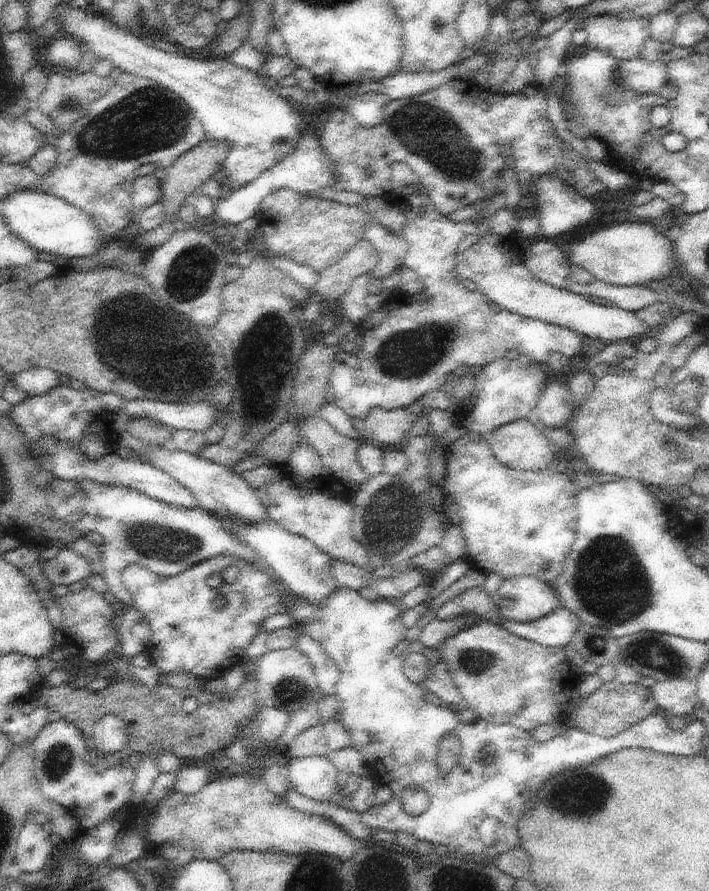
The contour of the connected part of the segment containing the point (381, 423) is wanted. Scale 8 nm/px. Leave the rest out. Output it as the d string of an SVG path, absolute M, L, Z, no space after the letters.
M375 408L363 420L363 440L381 442L381 444L399 444L409 436L409 428L415 422L415 416L409 410L383 410Z

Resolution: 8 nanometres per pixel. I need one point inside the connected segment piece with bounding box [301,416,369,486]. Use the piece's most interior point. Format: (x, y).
(338, 453)

